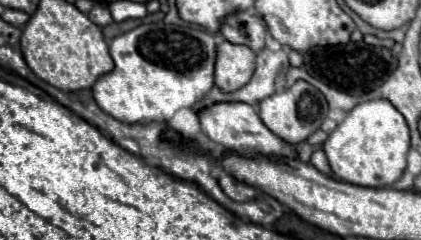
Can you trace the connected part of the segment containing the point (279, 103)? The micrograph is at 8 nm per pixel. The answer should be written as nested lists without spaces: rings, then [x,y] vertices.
[[[298,81],[290,89],[282,91],[282,93],[274,93],[274,95],[266,97],[264,101],[260,101],[258,115],[262,117],[262,123],[274,135],[278,135],[282,141],[286,141],[290,145],[298,145],[298,143],[306,141],[322,125],[322,93],[316,87],[312,87],[310,83]]]

